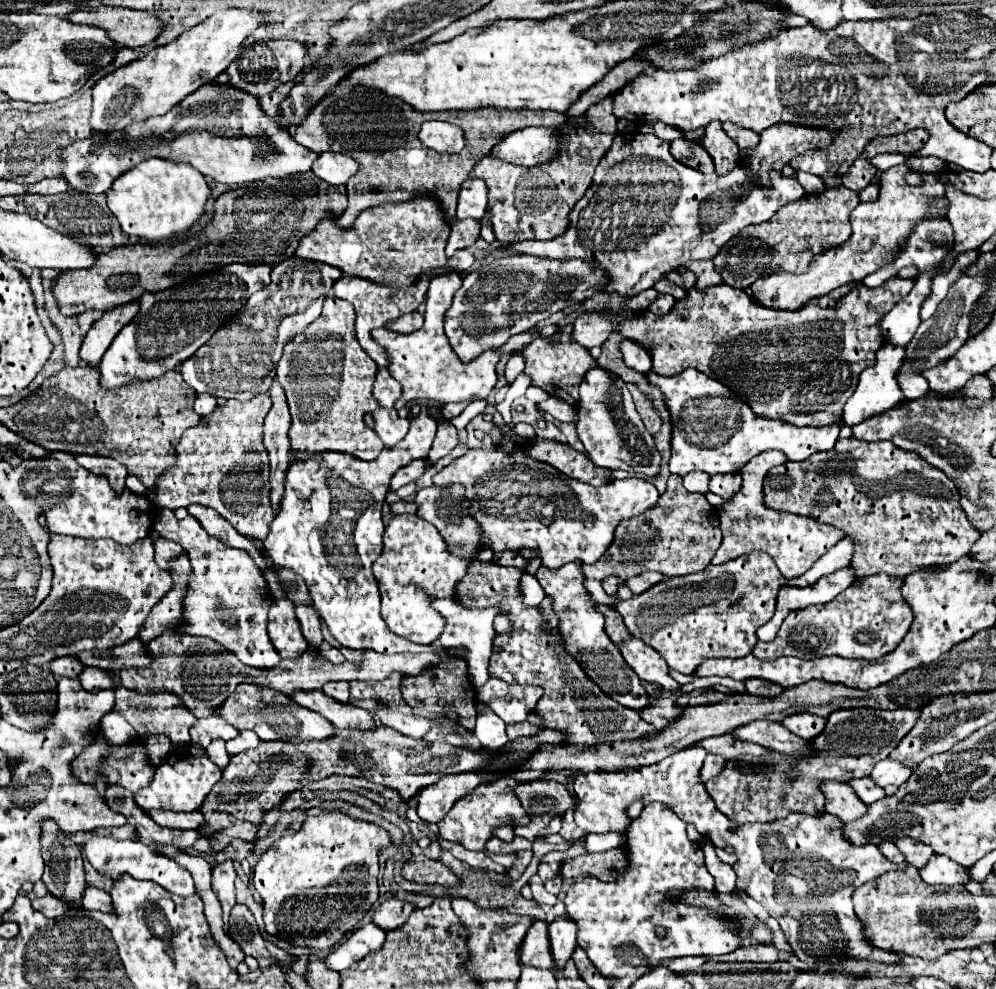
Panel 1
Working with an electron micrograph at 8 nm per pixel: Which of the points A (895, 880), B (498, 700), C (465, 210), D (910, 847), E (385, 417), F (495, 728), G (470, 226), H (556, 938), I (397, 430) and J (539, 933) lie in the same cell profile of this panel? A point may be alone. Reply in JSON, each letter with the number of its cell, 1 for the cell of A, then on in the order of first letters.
{"A":1,"B":2,"C":3,"D":4,"E":5,"F":6,"G":7,"H":8,"I":5,"J":9}

